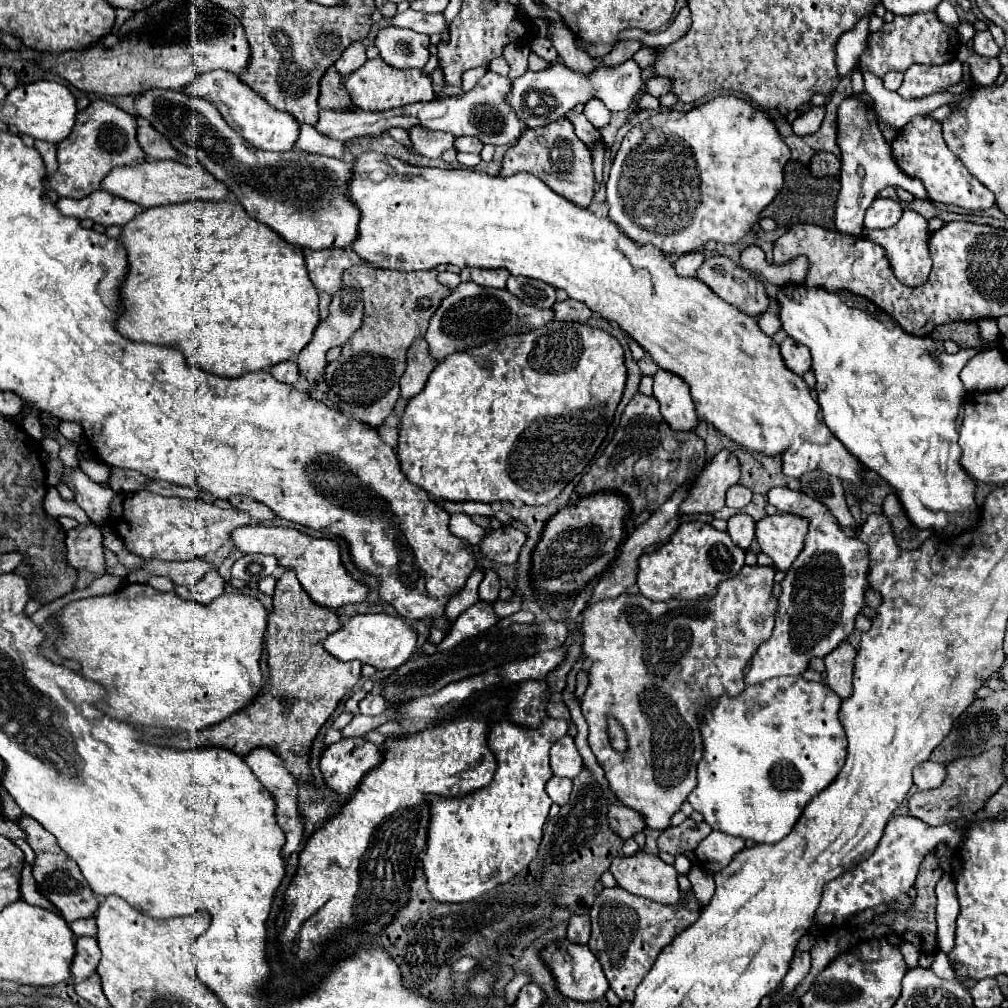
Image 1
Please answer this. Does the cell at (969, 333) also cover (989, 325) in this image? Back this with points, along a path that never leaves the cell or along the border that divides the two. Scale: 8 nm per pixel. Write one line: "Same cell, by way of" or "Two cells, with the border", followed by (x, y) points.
Two cells, with the border (978, 321), (981, 338), (986, 342), (994, 342), (997, 340)

